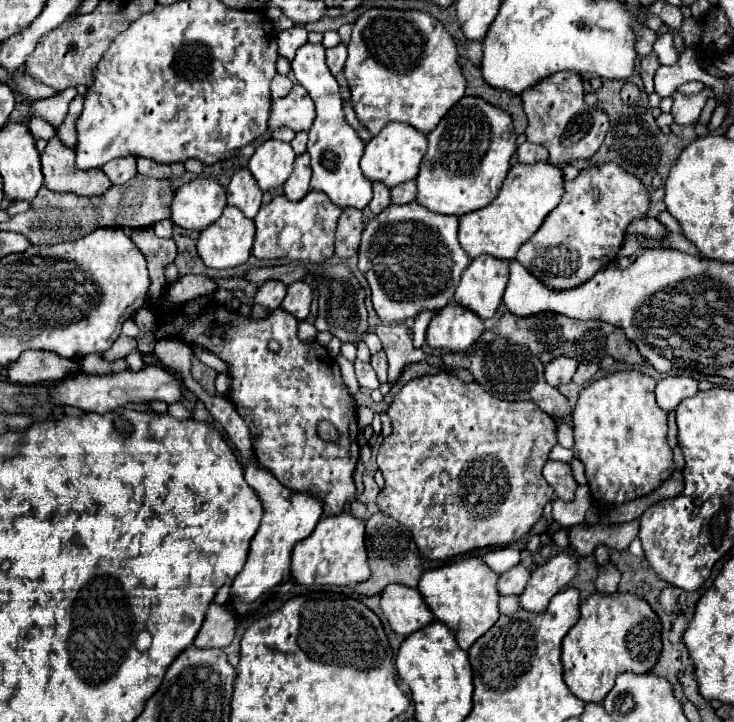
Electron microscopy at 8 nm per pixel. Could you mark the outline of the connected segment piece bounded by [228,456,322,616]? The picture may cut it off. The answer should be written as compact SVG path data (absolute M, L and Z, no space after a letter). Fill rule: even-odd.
M254 456L248 458L244 476L246 476L246 482L258 492L262 506L264 506L264 516L262 516L258 532L252 538L250 556L248 556L242 572L234 578L234 582L230 586L228 606L238 616L250 614L256 608L258 598L262 598L266 590L280 584L282 580L288 580L290 564L292 564L290 556L292 556L296 542L304 540L314 530L314 526L318 524L318 520L322 516L322 506L318 504L318 500L314 500L312 496L296 494L296 492L290 492L288 488L282 488L282 484L278 484L278 480L274 478L274 474L270 474L266 468L258 468L258 462Z

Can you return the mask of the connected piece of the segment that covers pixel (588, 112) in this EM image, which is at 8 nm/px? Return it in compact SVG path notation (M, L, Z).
M556 72L556 74L548 76L546 80L542 80L542 84L534 84L532 88L524 90L520 96L524 102L524 112L528 116L526 136L530 142L542 144L548 148L550 164L568 164L578 158L590 158L600 148L600 144L608 132L608 126L610 126L608 116L602 110L594 110L594 108L586 106L582 80L576 72Z

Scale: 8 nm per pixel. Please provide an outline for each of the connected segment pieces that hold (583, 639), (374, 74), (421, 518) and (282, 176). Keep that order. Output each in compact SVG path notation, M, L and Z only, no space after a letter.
M634 592L592 594L580 604L580 620L562 640L564 682L584 702L602 702L620 672L646 674L662 652L662 622L650 604Z
M370 8L356 18L344 76L358 122L376 136L388 122L404 122L428 134L466 92L454 38L444 24L420 10Z
M438 372L438 374L426 374L426 376L420 376L420 378L406 382L400 388L400 392L394 396L386 414L392 420L392 434L382 440L382 444L378 448L378 458L376 458L378 468L386 478L386 486L378 494L378 508L382 514L394 518L396 522L400 522L402 526L406 526L412 532L412 538L414 538L422 558L450 560L458 554L466 554L466 552L472 552L478 548L510 546L530 532L530 528L542 516L544 506L556 498L554 488L542 476L542 468L550 460L550 450L556 446L556 418L548 416L532 400L516 400L516 402L500 400L500 398L494 398L492 394L488 394L478 382L466 384L460 378L456 378L454 374Z
M270 138L256 148L248 162L248 170L254 174L260 190L274 190L292 174L294 158L296 154L288 142Z

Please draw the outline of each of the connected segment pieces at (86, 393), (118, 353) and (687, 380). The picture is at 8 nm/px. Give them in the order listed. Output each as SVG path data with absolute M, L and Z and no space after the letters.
M150 364L150 366L144 366L140 372L126 370L120 374L108 374L108 376L80 374L76 378L68 378L62 384L58 384L52 390L52 396L60 404L78 406L84 412L104 414L104 412L110 412L110 410L114 410L118 406L126 406L126 404L150 404L154 400L174 404L174 402L180 402L180 398L184 396L184 388L182 388L182 382L172 372Z
M120 336L114 346L104 354L106 360L118 360L118 358L126 358L132 350L136 350L136 340L134 338L128 338L128 336Z
M668 376L662 378L656 386L658 406L666 412L674 410L684 398L690 398L698 392L698 382L690 376Z

